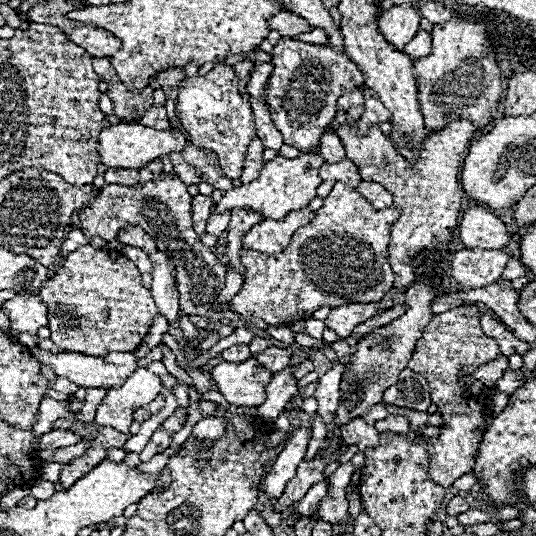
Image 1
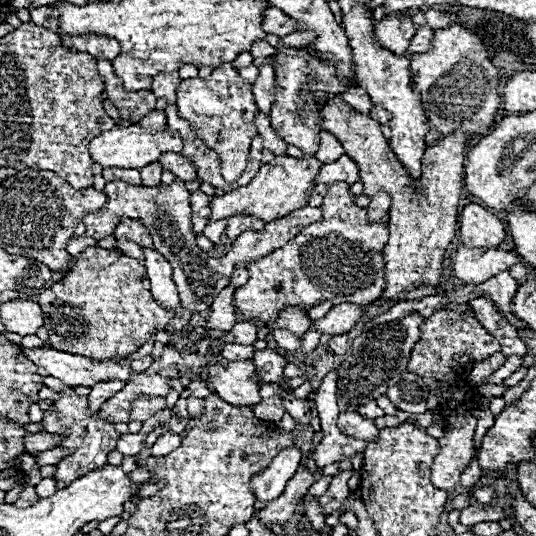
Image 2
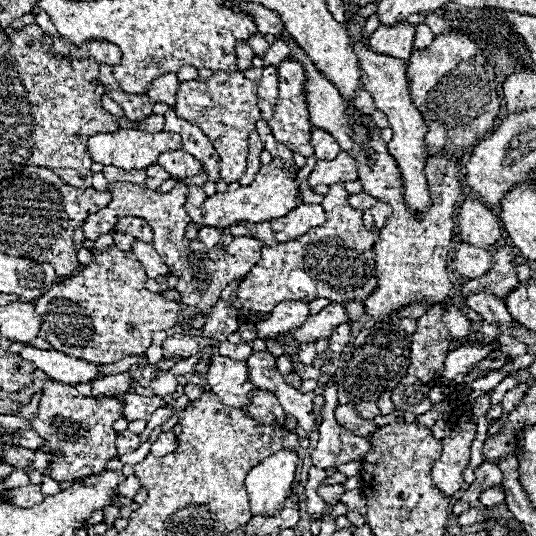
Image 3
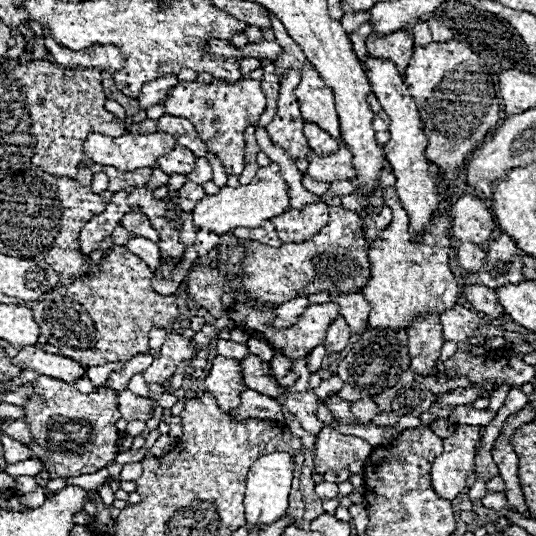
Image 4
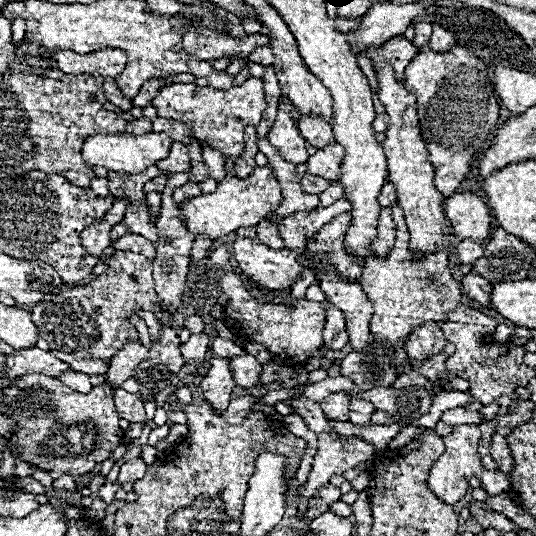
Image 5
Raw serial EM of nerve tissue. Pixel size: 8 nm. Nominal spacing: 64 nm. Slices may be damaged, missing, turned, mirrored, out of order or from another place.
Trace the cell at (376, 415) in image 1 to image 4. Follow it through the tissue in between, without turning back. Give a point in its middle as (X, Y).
(364, 410)

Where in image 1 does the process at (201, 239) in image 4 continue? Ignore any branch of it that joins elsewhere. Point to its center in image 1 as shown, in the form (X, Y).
(218, 223)

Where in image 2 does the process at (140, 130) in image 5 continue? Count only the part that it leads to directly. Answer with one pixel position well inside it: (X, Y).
(156, 122)

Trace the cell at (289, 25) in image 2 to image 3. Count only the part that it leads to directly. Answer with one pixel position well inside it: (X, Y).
(268, 23)

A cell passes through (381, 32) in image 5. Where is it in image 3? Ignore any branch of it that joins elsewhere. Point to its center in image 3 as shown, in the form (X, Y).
(422, 0)

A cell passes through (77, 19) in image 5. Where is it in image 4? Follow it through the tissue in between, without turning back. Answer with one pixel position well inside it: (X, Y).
(157, 41)

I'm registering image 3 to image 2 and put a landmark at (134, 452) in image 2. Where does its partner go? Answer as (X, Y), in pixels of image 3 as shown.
(134, 452)

